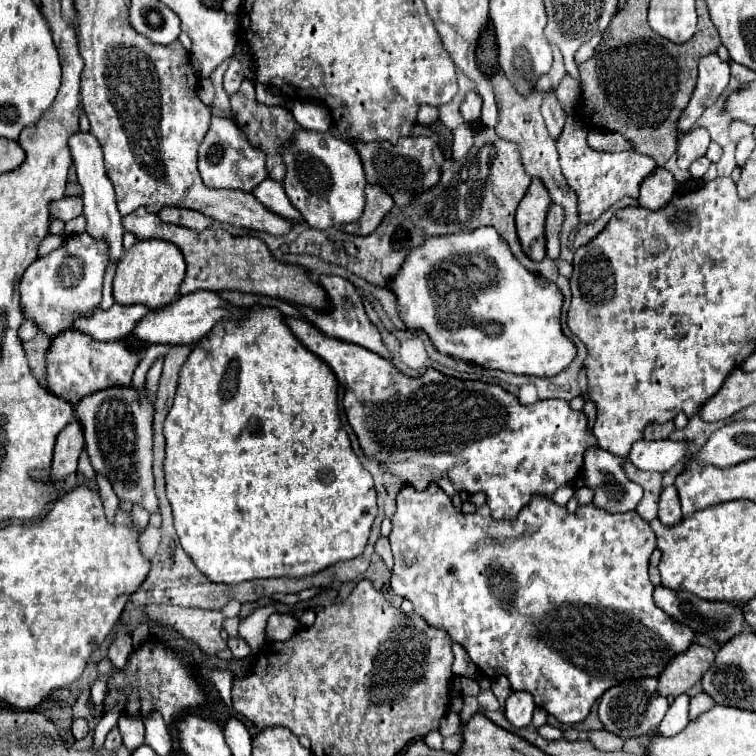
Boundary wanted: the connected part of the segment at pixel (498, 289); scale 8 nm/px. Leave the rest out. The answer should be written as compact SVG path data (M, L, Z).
M492 226L468 234L426 240L408 254L400 272L392 280L392 290L398 298L398 312L406 328L424 330L440 354L484 368L546 378L560 374L560 370L576 358L576 344L562 332L560 324L564 304L560 288L544 276L532 274L520 266L512 250L508 250L508 242L504 242Z

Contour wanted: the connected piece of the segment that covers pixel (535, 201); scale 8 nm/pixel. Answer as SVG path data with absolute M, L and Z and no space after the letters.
M532 180L526 196L522 198L516 210L516 228L520 244L524 246L524 252L536 262L540 262L546 256L544 228L550 204L552 198L548 198L548 190L544 190L544 184Z

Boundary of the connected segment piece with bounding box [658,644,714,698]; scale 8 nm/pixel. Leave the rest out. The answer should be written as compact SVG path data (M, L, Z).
M692 644L688 652L676 656L658 678L660 696L680 696L688 692L714 662L714 652L700 644Z

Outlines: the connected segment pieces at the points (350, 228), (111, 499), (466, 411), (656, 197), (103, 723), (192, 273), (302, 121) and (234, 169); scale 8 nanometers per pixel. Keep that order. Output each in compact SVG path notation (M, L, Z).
M366 186L366 208L364 214L358 222L352 224L344 224L342 230L348 234L360 234L360 236L368 236L376 230L376 226L380 226L380 222L384 220L384 216L388 216L388 212L392 210L394 202L392 198L380 188L380 186Z
M96 476L96 482L98 482L98 490L100 490L100 498L102 498L102 504L104 504L104 510L106 510L106 518L110 524L114 524L116 520L116 510L118 510L118 496L114 494L110 482L104 478L104 476Z
M288 318L288 326L310 352L332 368L338 382L344 384L342 402L348 424L356 432L366 458L382 462L392 476L412 484L414 490L426 490L428 484L438 484L450 498L454 498L456 492L466 492L468 496L480 492L486 496L486 504L492 510L494 520L514 520L534 496L550 498L560 486L576 484L586 450L596 448L596 438L592 438L588 418L580 410L572 410L564 400L522 404L514 394L502 390L498 384L458 380L434 368L428 368L422 376L412 378L394 368L390 360L360 346L328 338L318 328L302 320Z
M656 168L648 178L644 178L644 184L640 184L640 196L638 202L644 208L658 210L662 208L676 190L676 180L666 168Z
M112 710L112 712L106 712L102 718L100 718L100 722L96 724L96 728L94 728L94 738L92 738L92 750L98 750L98 748L102 748L102 744L104 744L104 738L106 738L106 734L116 726L116 722L118 722L118 712L116 710Z
M144 206L136 208L132 214L122 218L124 230L132 232L138 240L168 240L176 244L184 258L186 258L186 278L180 284L180 294L190 294L196 290L240 290L240 292L250 292L250 294L262 294L270 298L278 298L284 302L292 302L298 306L308 306L316 312L326 312L330 308L328 294L324 288L312 280L310 272L298 264L286 264L278 262L270 248L254 236L232 236L228 232L218 234L214 228L194 232L182 226L172 226L166 224L158 218L158 214L148 212Z
M308 100L294 102L292 114L294 114L296 122L306 130L324 134L324 132L330 132L330 128L332 128L332 116L330 116L328 108L318 102L308 102Z
M212 118L210 130L206 132L198 150L198 170L206 186L240 188L240 190L252 192L252 188L268 176L264 162L266 162L266 156L258 148L252 148L246 142L244 134L236 128L236 124L230 118Z

